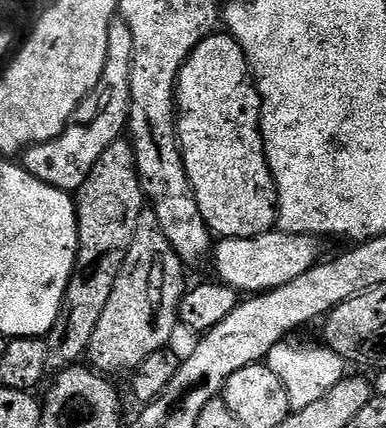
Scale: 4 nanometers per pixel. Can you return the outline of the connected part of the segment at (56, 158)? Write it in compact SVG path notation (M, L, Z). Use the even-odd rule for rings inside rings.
M120 17L113 19L111 29L107 33L107 65L103 69L103 77L99 85L95 85L91 94L81 102L62 135L46 143L39 143L24 152L23 166L27 173L31 173L36 179L55 189L70 193L77 192L83 181L87 181L91 169L95 169L95 161L103 157L103 153L116 139L126 134L131 101L131 49L135 49L135 41L131 41L131 29L127 29L124 19Z

